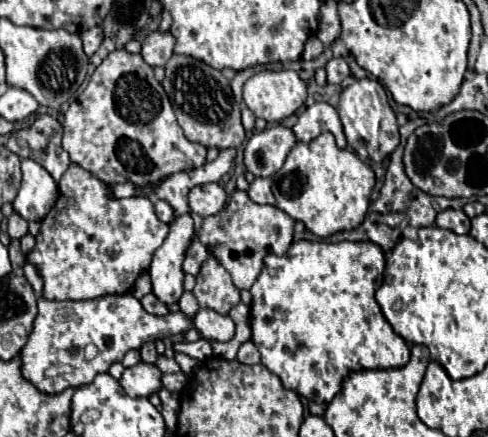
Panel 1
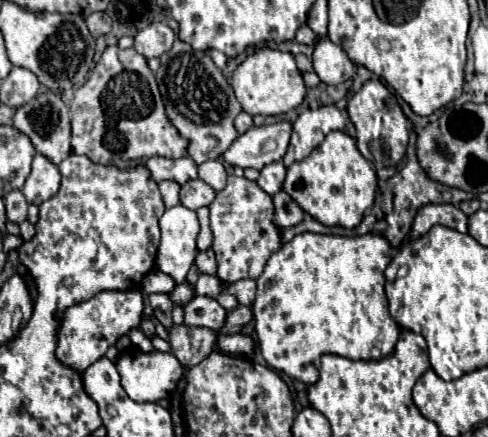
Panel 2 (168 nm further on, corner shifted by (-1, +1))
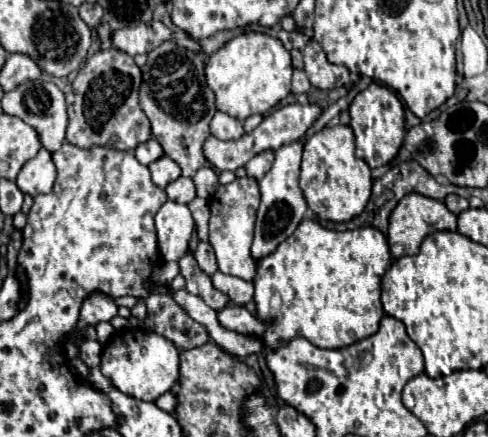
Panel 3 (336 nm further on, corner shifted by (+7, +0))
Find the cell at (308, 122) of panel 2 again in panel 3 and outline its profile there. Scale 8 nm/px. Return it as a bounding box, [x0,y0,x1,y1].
[252,141,308,261]

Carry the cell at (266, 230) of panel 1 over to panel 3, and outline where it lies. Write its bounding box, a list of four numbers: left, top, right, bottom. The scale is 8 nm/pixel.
[210,177,260,281]

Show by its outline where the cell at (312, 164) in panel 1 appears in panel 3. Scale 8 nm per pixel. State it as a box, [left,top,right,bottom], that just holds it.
[300,125,372,221]

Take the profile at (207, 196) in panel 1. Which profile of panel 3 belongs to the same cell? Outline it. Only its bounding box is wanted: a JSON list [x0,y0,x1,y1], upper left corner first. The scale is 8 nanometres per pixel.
[166,177,196,203]

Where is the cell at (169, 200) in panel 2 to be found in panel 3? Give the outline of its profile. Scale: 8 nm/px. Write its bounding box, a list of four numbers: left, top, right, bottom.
[148,155,180,187]

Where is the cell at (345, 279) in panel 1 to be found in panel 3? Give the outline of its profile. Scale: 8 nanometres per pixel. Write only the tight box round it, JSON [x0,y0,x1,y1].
[254,219,392,349]

